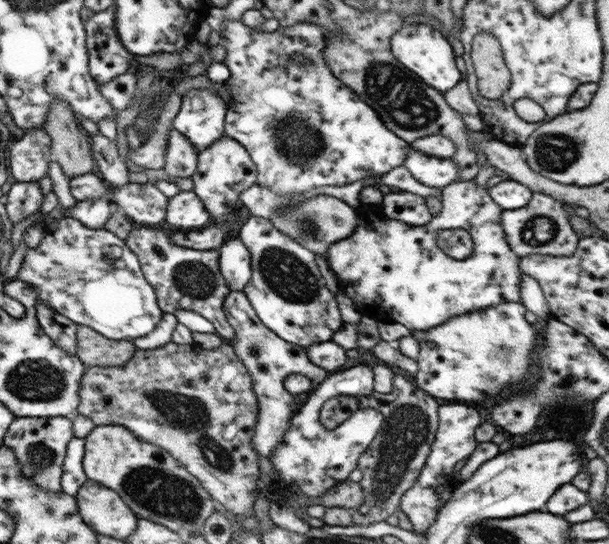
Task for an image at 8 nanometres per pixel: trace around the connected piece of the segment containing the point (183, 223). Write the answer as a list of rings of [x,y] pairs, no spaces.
[[[180,191],[169,199],[165,220],[178,232],[190,232],[204,228],[211,221],[200,197],[193,191]]]

